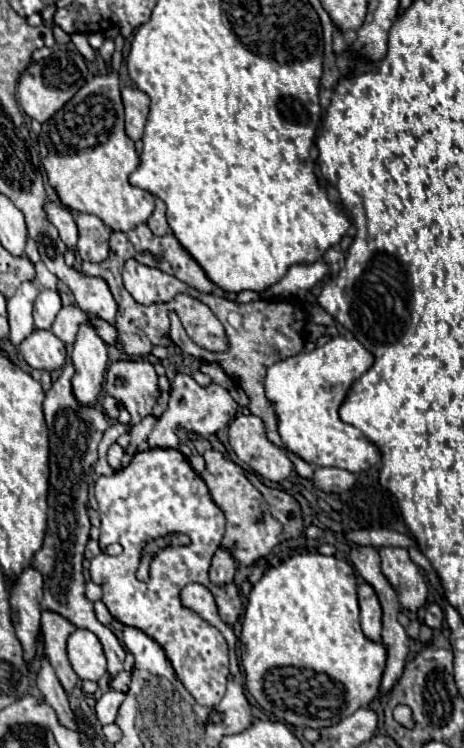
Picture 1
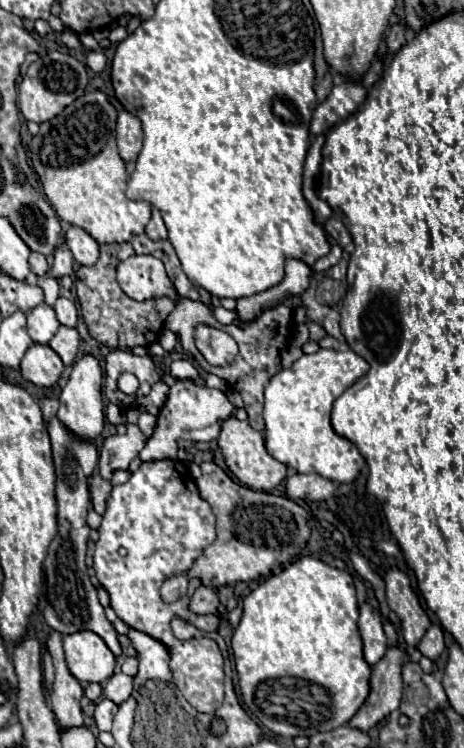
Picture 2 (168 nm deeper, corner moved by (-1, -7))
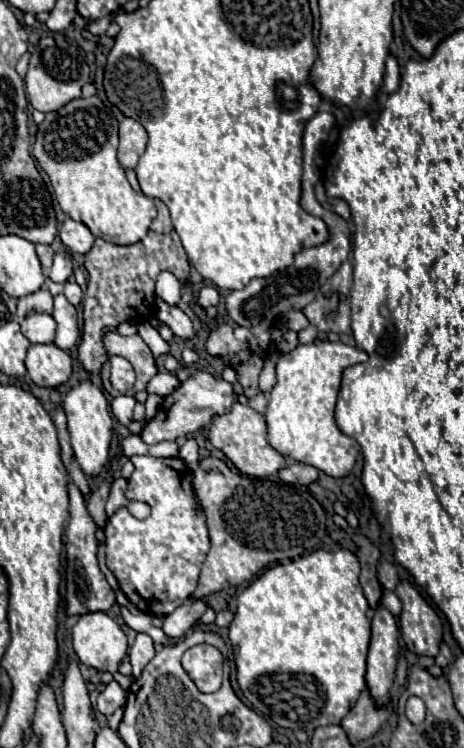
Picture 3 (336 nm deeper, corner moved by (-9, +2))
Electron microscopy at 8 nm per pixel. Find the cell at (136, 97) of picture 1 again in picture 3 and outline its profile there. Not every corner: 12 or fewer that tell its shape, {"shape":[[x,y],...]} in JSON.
{"shape":[[140,121],[120,123],[118,159],[124,169],[136,167],[148,143]]}

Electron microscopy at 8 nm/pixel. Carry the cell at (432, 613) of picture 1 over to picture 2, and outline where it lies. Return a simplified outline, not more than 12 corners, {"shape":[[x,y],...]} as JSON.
{"shape":[[432,626],[418,650],[438,660],[444,652],[442,628]]}

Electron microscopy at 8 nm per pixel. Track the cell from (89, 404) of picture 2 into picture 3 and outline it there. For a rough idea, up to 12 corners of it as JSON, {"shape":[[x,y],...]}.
{"shape":[[90,379],[62,407],[76,461],[86,475],[108,463],[112,417]]}

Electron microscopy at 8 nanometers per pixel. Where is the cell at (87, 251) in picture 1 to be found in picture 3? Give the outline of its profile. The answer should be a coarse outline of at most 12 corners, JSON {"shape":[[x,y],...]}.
{"shape":[[66,219],[60,239],[74,253],[88,253],[96,241],[84,223]]}

